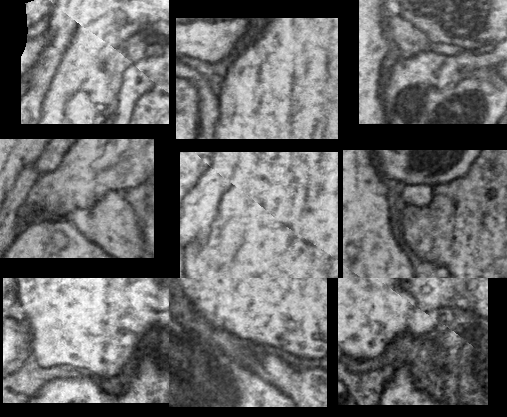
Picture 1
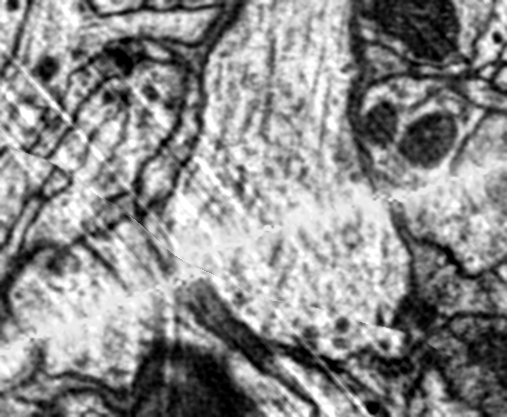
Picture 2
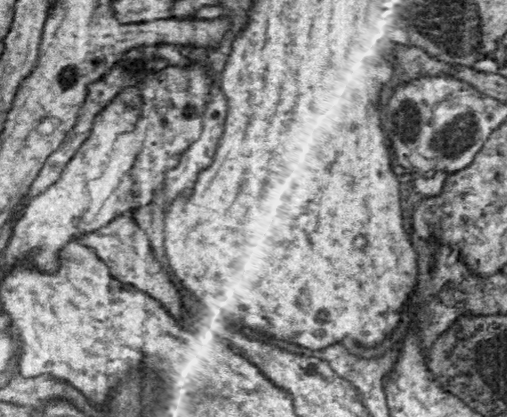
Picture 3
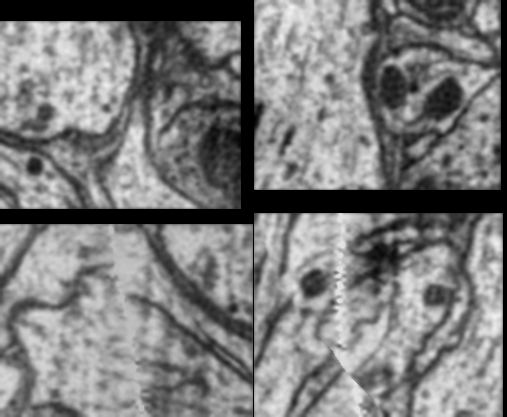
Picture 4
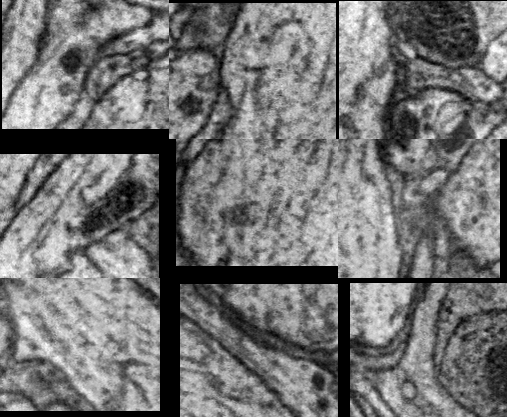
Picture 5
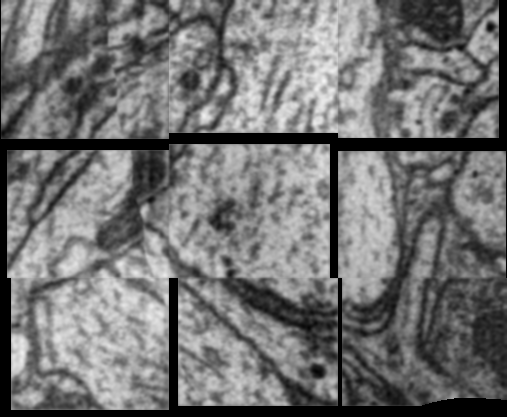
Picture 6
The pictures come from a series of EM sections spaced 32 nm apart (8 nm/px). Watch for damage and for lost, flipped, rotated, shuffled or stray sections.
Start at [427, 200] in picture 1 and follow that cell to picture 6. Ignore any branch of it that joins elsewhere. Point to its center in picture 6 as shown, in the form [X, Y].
[443, 174]

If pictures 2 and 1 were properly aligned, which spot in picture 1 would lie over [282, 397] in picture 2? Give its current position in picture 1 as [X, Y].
[258, 390]

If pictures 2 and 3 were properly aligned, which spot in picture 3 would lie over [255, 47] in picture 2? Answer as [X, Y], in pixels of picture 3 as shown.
[275, 57]

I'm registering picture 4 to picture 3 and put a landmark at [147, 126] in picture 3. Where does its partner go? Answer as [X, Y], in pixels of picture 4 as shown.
[391, 311]

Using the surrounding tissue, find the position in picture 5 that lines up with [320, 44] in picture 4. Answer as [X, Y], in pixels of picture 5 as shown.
[331, 87]

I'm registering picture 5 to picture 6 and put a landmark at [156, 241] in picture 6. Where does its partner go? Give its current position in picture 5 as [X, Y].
[142, 260]

